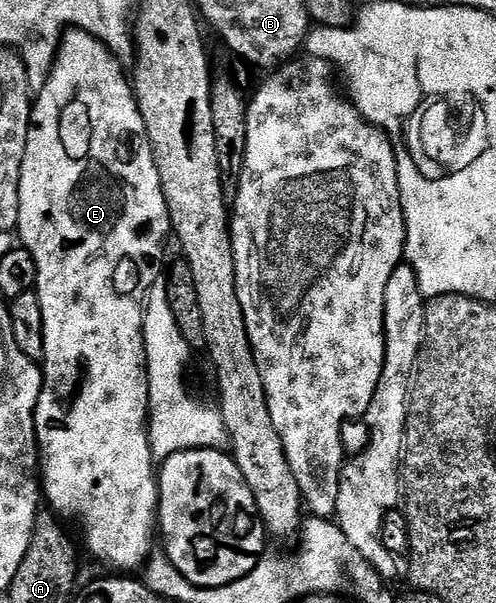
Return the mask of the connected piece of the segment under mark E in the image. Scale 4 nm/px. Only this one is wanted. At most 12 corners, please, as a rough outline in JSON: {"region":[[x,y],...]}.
{"region":[[69,28],[34,97],[39,476],[149,560],[144,306],[172,220],[136,94]]}

